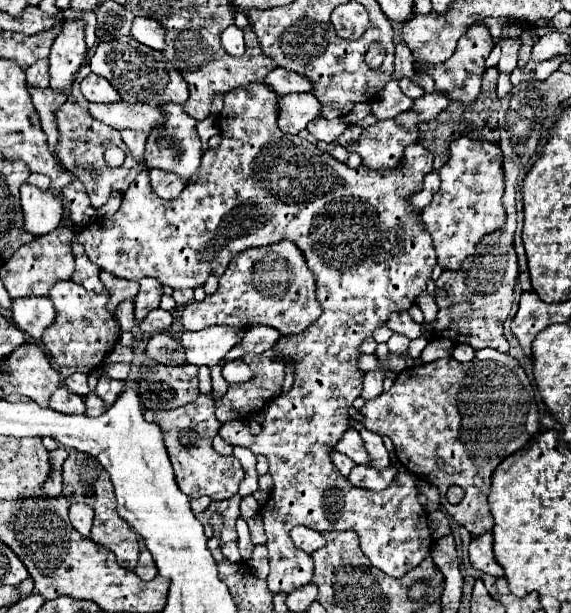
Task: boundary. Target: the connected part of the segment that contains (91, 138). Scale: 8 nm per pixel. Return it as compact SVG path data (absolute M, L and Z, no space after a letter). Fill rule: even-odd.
M89 65L83 66L77 73L73 81L72 88L68 92L68 100L66 104L58 110L56 118L58 118L58 130L60 130L60 140L58 140L58 146L56 146L56 154L62 162L62 166L66 170L70 170L72 174L76 174L82 184L86 186L86 192L90 196L90 204L94 208L100 208L102 204L106 204L108 198L112 196L118 196L122 198L126 188L132 184L132 180L138 176L138 172L142 172L146 166L144 164L138 164L136 160L132 160L126 144L122 142L120 138L120 132L94 120L90 116L90 110L88 110L88 102L84 100L82 92L80 90L80 82L91 73ZM108 146L120 146L120 148L126 153L126 162L124 166L120 168L110 168L106 162L104 162L104 156L102 152L108 148Z

